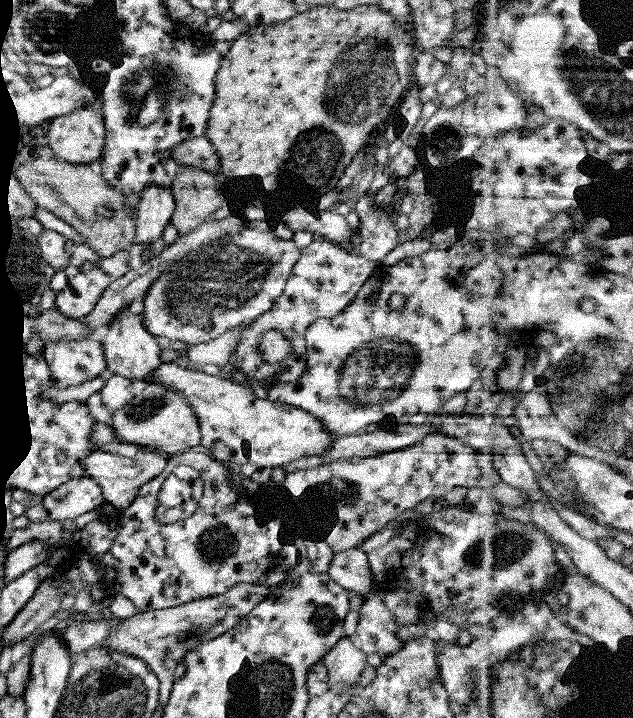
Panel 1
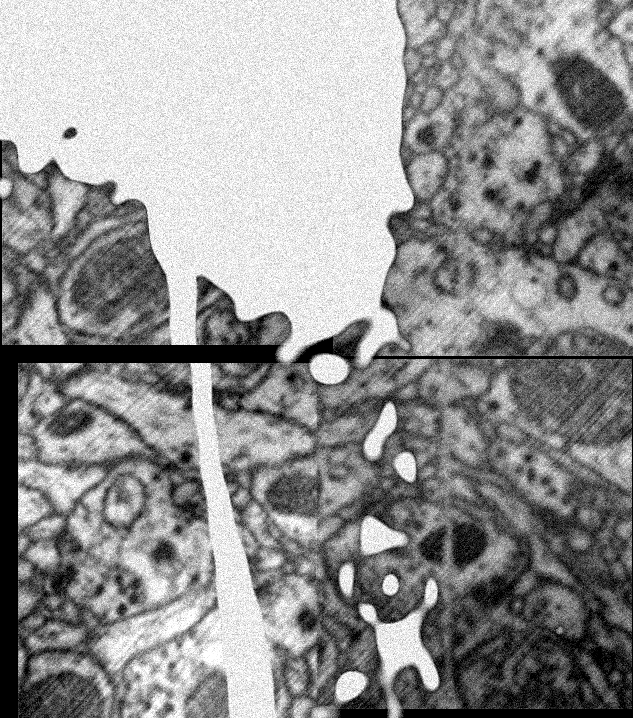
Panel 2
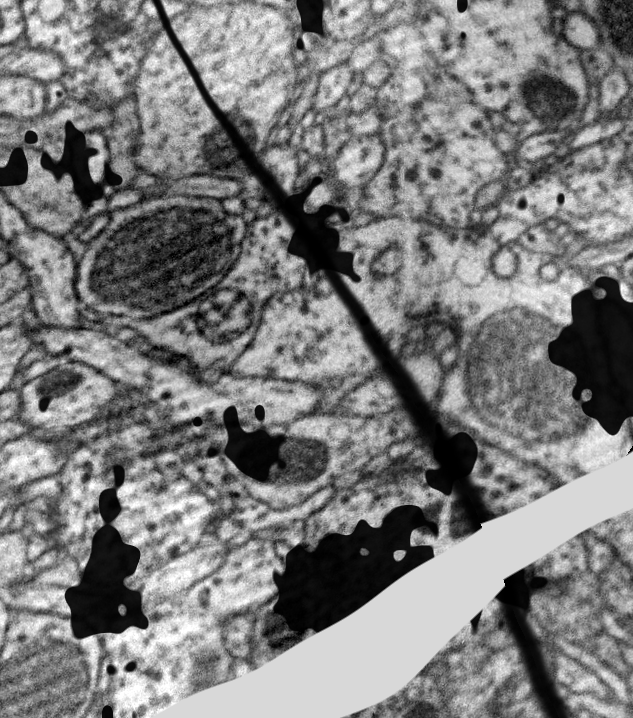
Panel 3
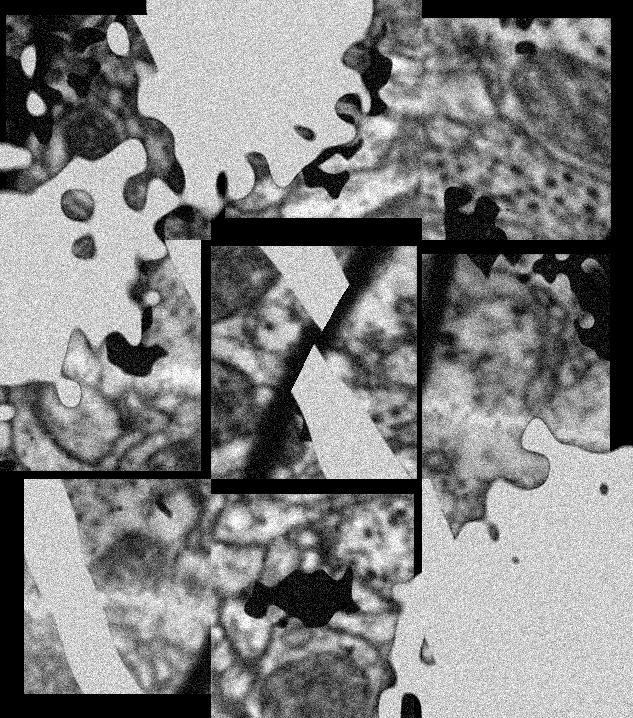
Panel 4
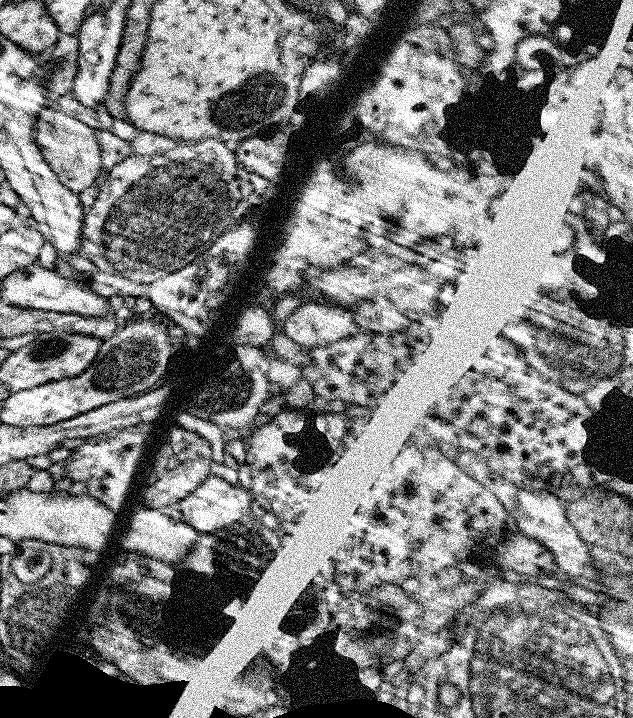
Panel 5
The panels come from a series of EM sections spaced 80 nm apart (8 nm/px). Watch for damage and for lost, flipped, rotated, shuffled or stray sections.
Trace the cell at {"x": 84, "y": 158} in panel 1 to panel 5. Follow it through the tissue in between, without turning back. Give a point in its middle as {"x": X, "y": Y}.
{"x": 27, "y": 23}

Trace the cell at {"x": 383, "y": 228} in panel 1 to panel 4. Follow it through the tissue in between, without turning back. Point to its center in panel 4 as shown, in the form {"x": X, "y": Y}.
{"x": 200, "y": 584}

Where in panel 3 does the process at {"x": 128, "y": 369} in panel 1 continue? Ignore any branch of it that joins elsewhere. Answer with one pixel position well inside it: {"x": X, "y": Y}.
{"x": 51, "y": 268}

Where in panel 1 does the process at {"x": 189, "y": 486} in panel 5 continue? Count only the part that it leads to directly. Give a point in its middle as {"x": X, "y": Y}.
{"x": 160, "y": 638}

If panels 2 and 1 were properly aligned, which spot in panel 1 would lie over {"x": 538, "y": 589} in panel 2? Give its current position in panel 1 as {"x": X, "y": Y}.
{"x": 578, "y": 602}

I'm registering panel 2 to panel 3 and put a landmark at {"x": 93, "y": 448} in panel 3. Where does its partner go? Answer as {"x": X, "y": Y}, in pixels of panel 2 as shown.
{"x": 101, "y": 490}

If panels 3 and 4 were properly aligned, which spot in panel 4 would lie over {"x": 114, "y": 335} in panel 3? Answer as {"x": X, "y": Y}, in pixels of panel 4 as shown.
{"x": 405, "y": 77}

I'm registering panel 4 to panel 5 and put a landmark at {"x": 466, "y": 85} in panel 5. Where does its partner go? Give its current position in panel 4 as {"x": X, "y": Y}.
{"x": 536, "y": 364}

